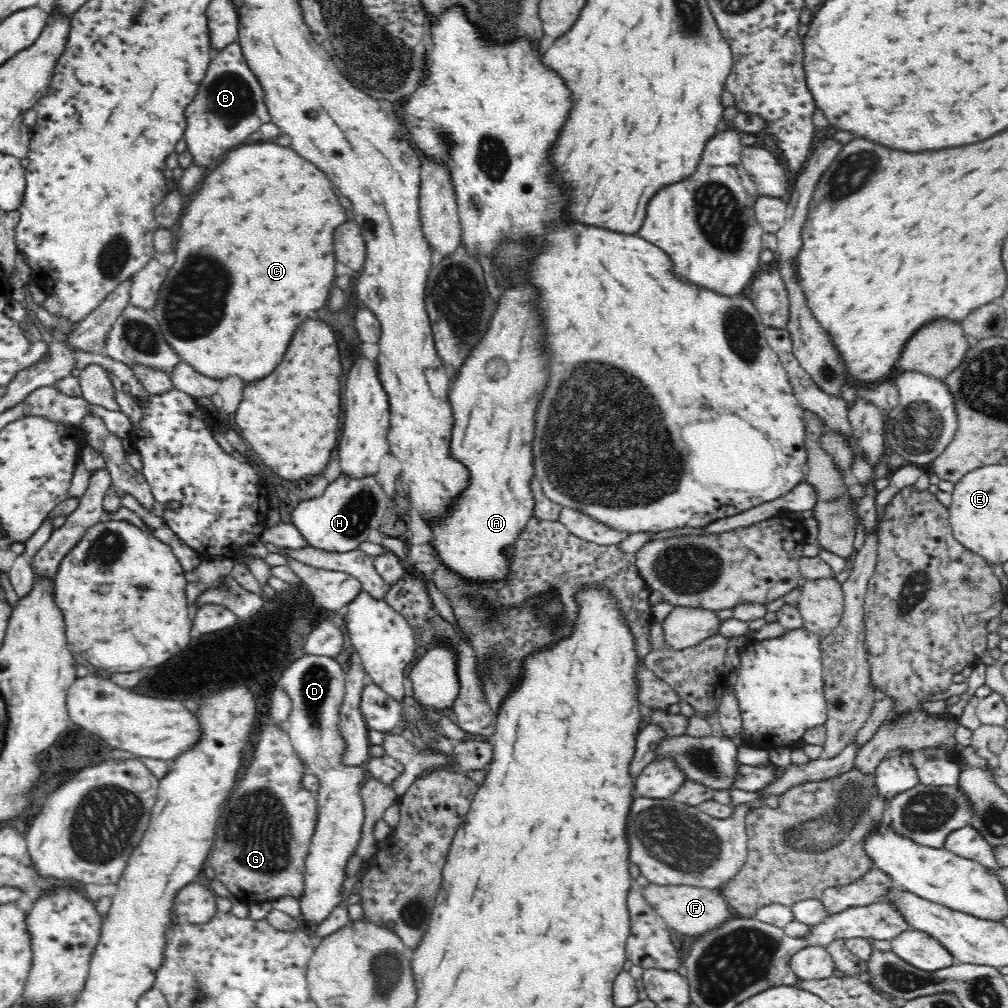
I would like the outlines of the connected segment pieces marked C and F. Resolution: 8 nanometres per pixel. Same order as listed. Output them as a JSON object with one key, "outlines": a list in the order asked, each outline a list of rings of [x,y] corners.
{"outlines":[[[[270,140],[266,144],[240,146],[240,148],[232,150],[220,162],[220,166],[216,166],[208,174],[208,178],[202,182],[202,188],[198,190],[198,194],[194,194],[194,198],[190,200],[190,204],[184,210],[184,216],[181,216],[180,228],[176,232],[178,242],[176,242],[174,251],[174,264],[169,268],[166,280],[160,288],[160,296],[151,313],[160,324],[160,331],[162,331],[164,339],[180,355],[180,360],[215,380],[222,380],[221,378],[226,378],[230,374],[238,374],[246,382],[268,376],[280,364],[282,354],[286,352],[286,348],[294,336],[294,330],[308,318],[310,312],[320,310],[326,304],[332,282],[336,278],[336,274],[334,274],[334,268],[336,268],[334,230],[338,226],[346,224],[346,220],[348,220],[348,216],[338,200],[334,184],[328,180],[328,176],[320,168],[316,168],[312,162],[300,158],[300,154],[296,150],[292,150],[289,146],[275,144]]],[[[648,883],[644,887],[645,901],[664,919],[668,928],[684,936],[700,936],[720,928],[730,918],[730,908],[721,891],[702,887],[665,887]]]]}

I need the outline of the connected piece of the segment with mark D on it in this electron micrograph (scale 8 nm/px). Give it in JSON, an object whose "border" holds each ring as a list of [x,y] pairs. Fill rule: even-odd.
{"border":[[[306,655],[284,671],[282,684],[278,684],[285,688],[293,702],[286,722],[292,746],[320,781],[316,793],[318,822],[306,856],[304,892],[299,897],[301,916],[312,924],[322,921],[344,898],[345,894],[340,896],[345,879],[344,869],[359,843],[365,819],[361,786],[368,777],[366,767],[348,768],[341,764],[340,757],[345,744],[338,730],[338,708],[344,698],[346,678],[342,665],[334,657]]]}

